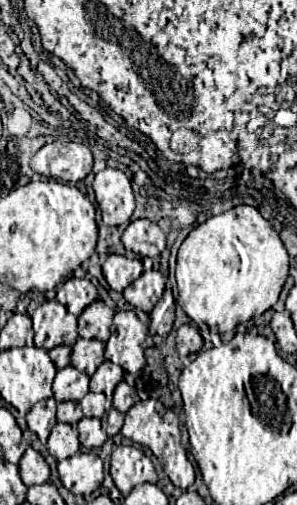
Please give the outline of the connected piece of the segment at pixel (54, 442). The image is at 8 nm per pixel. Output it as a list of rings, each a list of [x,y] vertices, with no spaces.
[[[56,423],[48,437],[48,453],[60,461],[60,459],[76,455],[78,451],[80,451],[78,431],[72,425]]]

